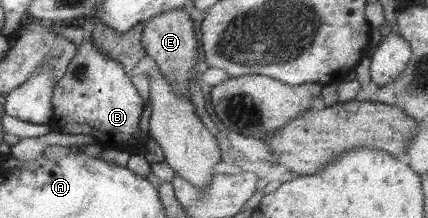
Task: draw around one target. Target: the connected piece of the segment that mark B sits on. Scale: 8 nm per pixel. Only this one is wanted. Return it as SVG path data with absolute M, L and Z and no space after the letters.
M89 37L67 63L66 71L57 79L52 97L52 117L47 122L52 132L87 135L99 143L101 149L120 149L129 154L142 153L142 144L148 135L138 136L138 121L143 111L142 98L126 74L121 63L100 53Z

